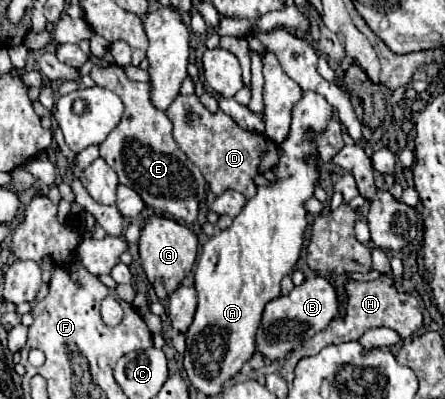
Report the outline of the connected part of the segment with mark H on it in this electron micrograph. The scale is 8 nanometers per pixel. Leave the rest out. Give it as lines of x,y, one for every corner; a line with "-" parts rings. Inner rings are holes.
381,276
379,280
373,280
373,282
357,282
357,280
351,280
349,286
347,286
347,294
349,294
349,300
347,300
347,314
343,318
337,318
329,324
329,328
325,328
323,332
319,332
315,338
307,340
301,348
293,350
283,368
281,368
281,376
287,380
287,382
293,382
293,372
295,372
295,366
301,358
307,358
307,356
315,356
319,350
323,350
325,346
331,346
331,344
341,344
341,342
351,342
351,340
359,340
361,334
369,328
377,328
377,326
385,326
385,328
391,328
395,330
401,340
407,340
411,338
419,328
421,328
421,322
423,322
423,316
421,316
421,306
419,302
405,294
405,292
399,292
395,290
393,282
387,278
387,276

